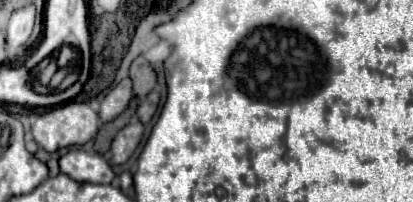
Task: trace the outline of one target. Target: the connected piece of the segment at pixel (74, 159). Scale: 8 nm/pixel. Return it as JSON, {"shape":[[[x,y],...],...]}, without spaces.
{"shape":[[[84,149],[68,151],[66,155],[60,157],[58,165],[60,165],[60,173],[80,183],[112,183],[114,179],[114,171],[110,163],[102,155],[88,153]]]}

